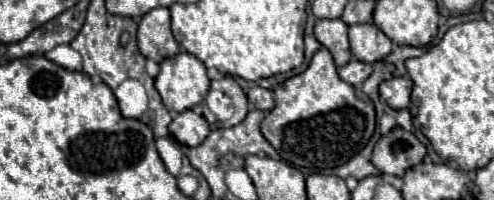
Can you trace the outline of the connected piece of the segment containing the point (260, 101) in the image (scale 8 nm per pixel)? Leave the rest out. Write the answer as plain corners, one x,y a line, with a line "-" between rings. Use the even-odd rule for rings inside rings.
251,87
249,93
249,103
255,107
255,109
261,109
261,111
271,111
275,107
275,99
273,99
273,93
269,89
263,89
263,87

